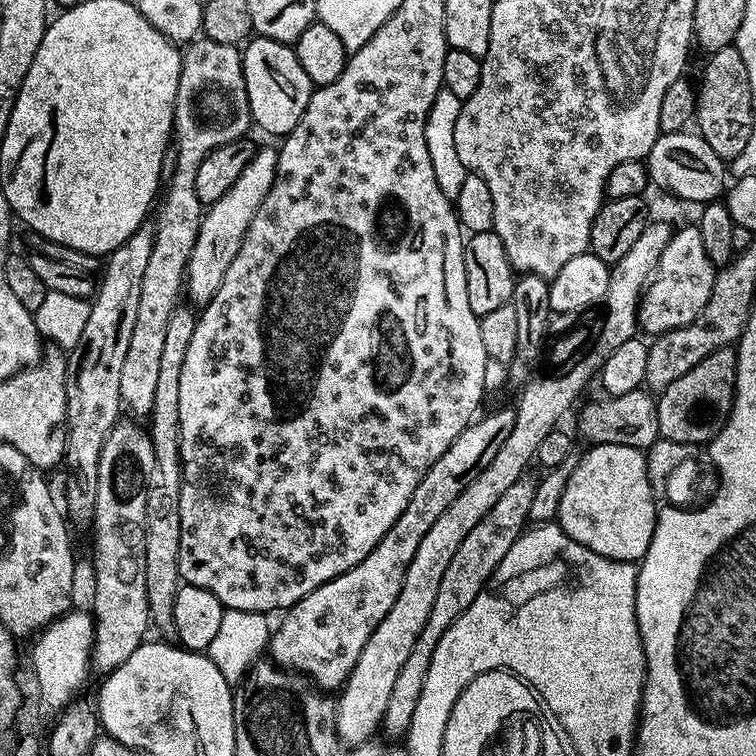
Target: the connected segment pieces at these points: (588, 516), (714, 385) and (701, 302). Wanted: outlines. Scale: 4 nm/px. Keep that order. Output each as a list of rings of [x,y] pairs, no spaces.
[[[594,444],[587,450],[589,452],[585,451],[581,455],[578,466],[570,474],[562,492],[558,515],[560,528],[570,538],[574,538],[574,542],[586,546],[586,550],[594,550],[594,554],[602,554],[611,560],[639,562],[644,559],[650,546],[658,511],[658,500],[652,495],[646,474],[645,453],[639,448],[613,444]]]
[[[723,348],[698,362],[694,370],[686,370],[678,382],[670,382],[664,392],[659,393],[656,409],[658,410],[658,426],[661,437],[665,440],[707,446],[712,439],[726,426],[728,416],[732,412],[732,403],[736,397],[736,353],[732,348]]]
[[[699,227],[679,228],[673,231],[666,250],[652,273],[644,295],[640,298],[638,324],[649,332],[649,337],[661,336],[663,332],[678,330],[687,324],[693,324],[698,314],[710,302],[710,294],[716,285],[717,265],[710,262],[706,254],[706,245],[702,242]]]

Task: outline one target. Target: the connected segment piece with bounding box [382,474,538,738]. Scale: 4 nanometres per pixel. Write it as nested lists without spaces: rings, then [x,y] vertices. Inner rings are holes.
[[[532,474],[518,478],[518,482],[514,482],[514,486],[510,486],[510,490],[506,490],[506,494],[502,494],[502,498],[494,502],[494,507],[484,515],[482,522],[478,522],[478,526],[474,526],[474,530],[470,530],[470,534],[462,538],[462,546],[454,550],[454,558],[450,558],[450,566],[446,566],[442,583],[438,586],[430,618],[426,618],[426,626],[422,626],[422,634],[418,634],[418,642],[414,642],[414,650],[410,650],[410,655],[394,682],[382,725],[385,733],[388,731],[400,736],[396,738],[407,737],[410,718],[414,718],[418,697],[422,695],[422,686],[426,683],[426,670],[430,670],[430,658],[434,658],[434,650],[438,642],[442,642],[442,634],[450,630],[450,626],[466,611],[470,602],[474,602],[480,591],[488,586],[488,579],[494,574],[502,558],[510,554],[510,546],[514,546],[514,542],[525,531],[537,481],[537,477],[532,477]]]

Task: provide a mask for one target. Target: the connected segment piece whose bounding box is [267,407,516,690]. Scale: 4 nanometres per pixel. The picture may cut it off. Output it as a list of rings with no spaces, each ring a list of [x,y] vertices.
[[[511,407],[483,416],[469,424],[465,432],[458,434],[458,438],[454,438],[446,454],[442,454],[442,458],[438,458],[438,462],[434,462],[434,466],[426,470],[426,478],[418,482],[418,490],[414,490],[406,510],[402,510],[394,526],[386,530],[378,546],[374,546],[374,550],[370,550],[370,554],[366,554],[366,558],[362,558],[358,566],[318,586],[318,590],[306,594],[306,598],[302,598],[283,613],[284,621],[277,628],[275,625],[268,641],[267,651],[273,664],[306,674],[308,679],[321,690],[343,688],[344,683],[348,681],[348,676],[354,670],[354,662],[358,662],[358,654],[362,654],[362,646],[370,642],[370,634],[374,634],[378,622],[382,622],[382,618],[390,614],[390,606],[394,606],[394,598],[398,598],[398,590],[402,590],[402,582],[406,578],[406,566],[410,566],[410,558],[414,558],[414,550],[418,550],[418,542],[426,538],[426,530],[430,530],[430,526],[438,522],[442,510],[446,510],[446,506],[450,506],[450,502],[454,502],[454,498],[458,498],[458,494],[462,494],[462,490],[466,490],[466,486],[470,486],[470,482],[474,482],[474,478],[478,478],[478,474],[482,474],[482,470],[490,466],[494,454],[498,454],[498,449],[502,446],[502,442],[506,442],[510,430],[514,430],[516,414]]]

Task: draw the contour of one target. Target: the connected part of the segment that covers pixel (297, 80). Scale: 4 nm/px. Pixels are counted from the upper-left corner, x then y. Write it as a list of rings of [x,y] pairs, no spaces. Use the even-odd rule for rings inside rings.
[[[256,36],[243,45],[244,81],[250,102],[253,125],[272,136],[283,138],[298,126],[312,97],[314,86],[298,62],[296,49],[291,44],[274,42],[265,36]]]

